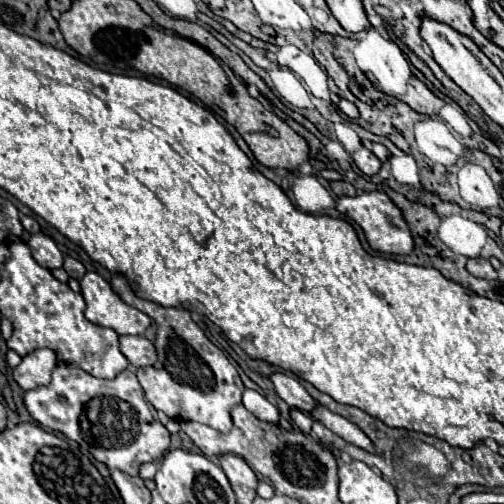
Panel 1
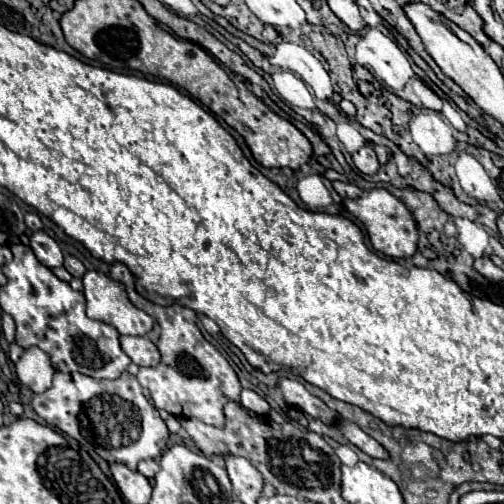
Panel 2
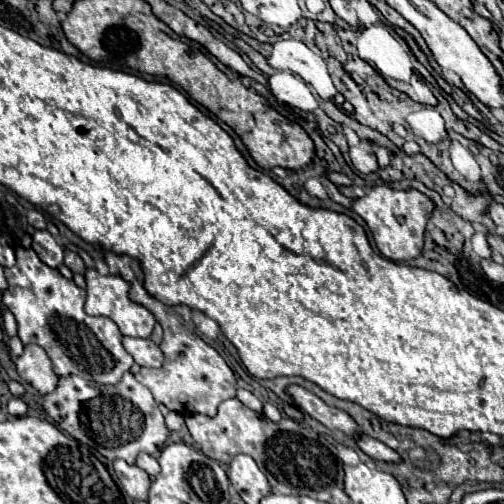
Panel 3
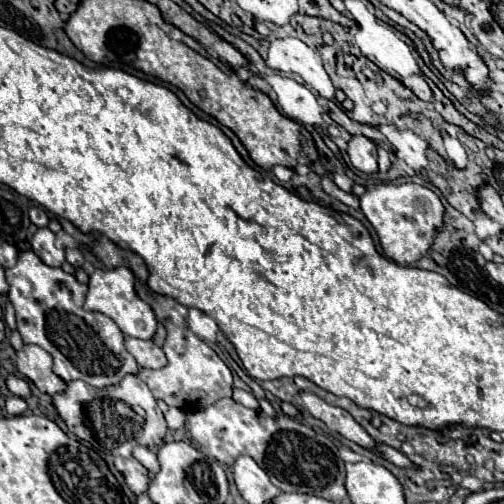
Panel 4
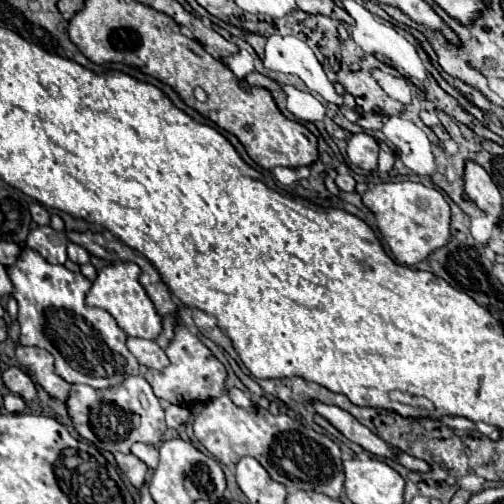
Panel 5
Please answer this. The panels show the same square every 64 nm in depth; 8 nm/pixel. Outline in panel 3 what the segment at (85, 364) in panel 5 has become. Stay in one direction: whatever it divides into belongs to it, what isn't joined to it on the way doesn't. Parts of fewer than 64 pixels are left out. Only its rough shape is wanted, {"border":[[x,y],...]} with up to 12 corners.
{"border":[[18,246],[2,304],[58,376],[116,384],[134,364],[86,292]]}

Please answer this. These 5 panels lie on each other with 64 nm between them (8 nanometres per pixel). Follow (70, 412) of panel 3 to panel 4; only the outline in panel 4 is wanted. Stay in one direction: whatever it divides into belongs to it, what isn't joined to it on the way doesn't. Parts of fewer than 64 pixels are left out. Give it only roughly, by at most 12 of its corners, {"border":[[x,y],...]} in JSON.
{"border":[[134,374],[66,382],[52,404],[96,452],[158,450],[168,426]]}

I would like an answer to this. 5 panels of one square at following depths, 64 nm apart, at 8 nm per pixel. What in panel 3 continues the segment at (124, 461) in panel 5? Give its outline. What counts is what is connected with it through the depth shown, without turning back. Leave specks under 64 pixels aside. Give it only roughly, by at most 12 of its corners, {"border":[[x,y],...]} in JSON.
{"border":[[124,460],[114,462],[132,500],[148,500],[150,476]]}

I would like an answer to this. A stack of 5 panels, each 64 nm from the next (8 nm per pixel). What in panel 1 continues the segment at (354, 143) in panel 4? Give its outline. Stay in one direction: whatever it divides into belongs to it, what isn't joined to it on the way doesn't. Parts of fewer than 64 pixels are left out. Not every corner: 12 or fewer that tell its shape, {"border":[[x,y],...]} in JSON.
{"border":[[364,146],[352,154],[352,160],[366,176],[380,170],[378,160]]}

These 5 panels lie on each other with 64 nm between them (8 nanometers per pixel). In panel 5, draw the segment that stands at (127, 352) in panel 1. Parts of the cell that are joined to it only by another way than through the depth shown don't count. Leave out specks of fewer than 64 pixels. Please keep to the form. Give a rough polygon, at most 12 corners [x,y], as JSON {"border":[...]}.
{"border":[[128,338],[128,350],[148,368],[164,368],[166,352],[154,340]]}

